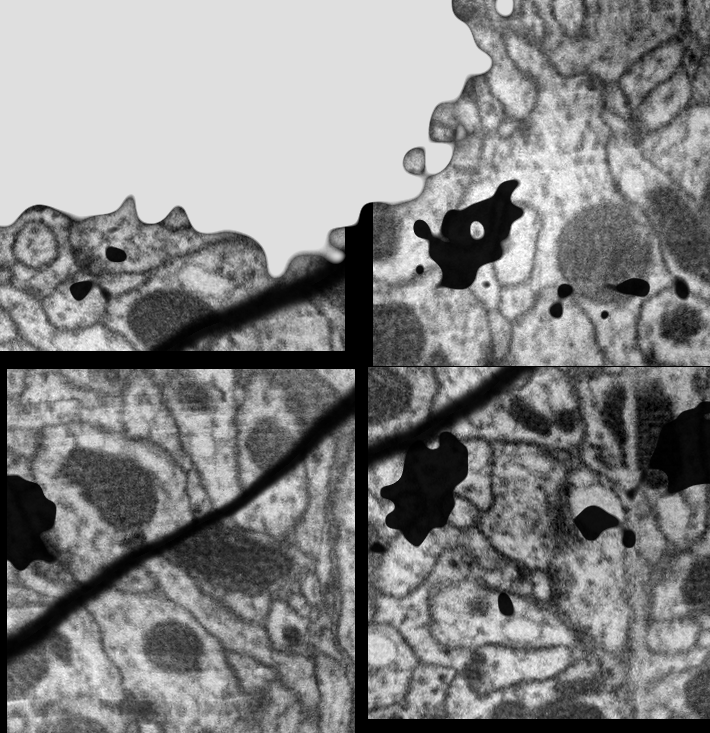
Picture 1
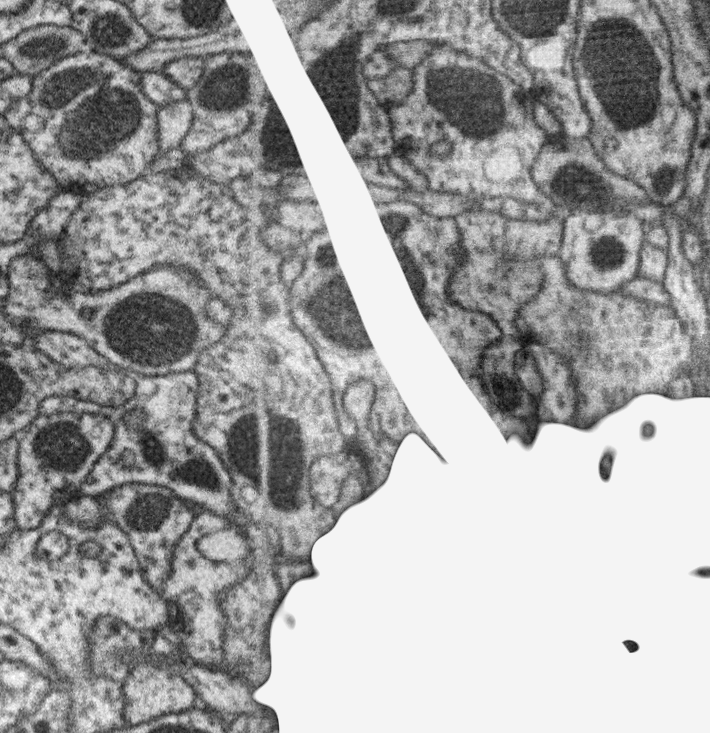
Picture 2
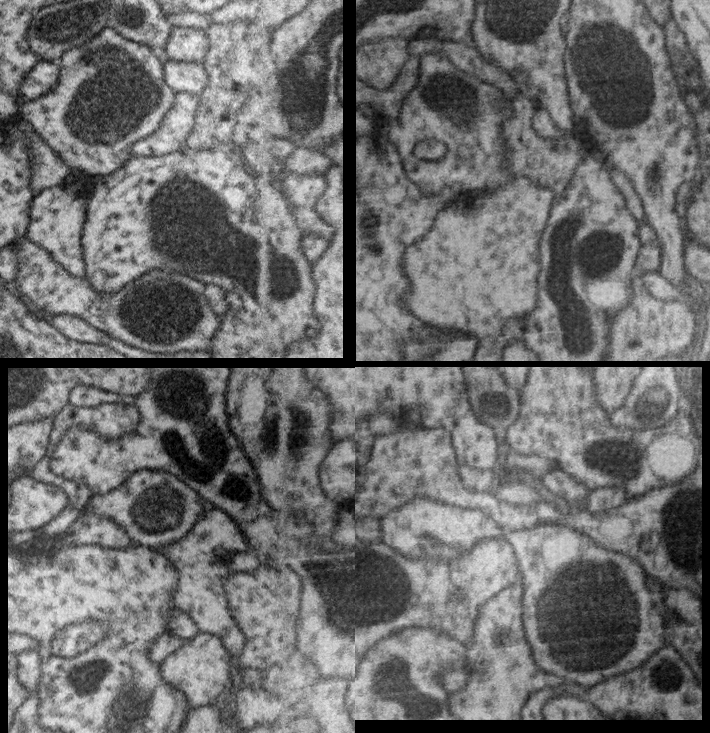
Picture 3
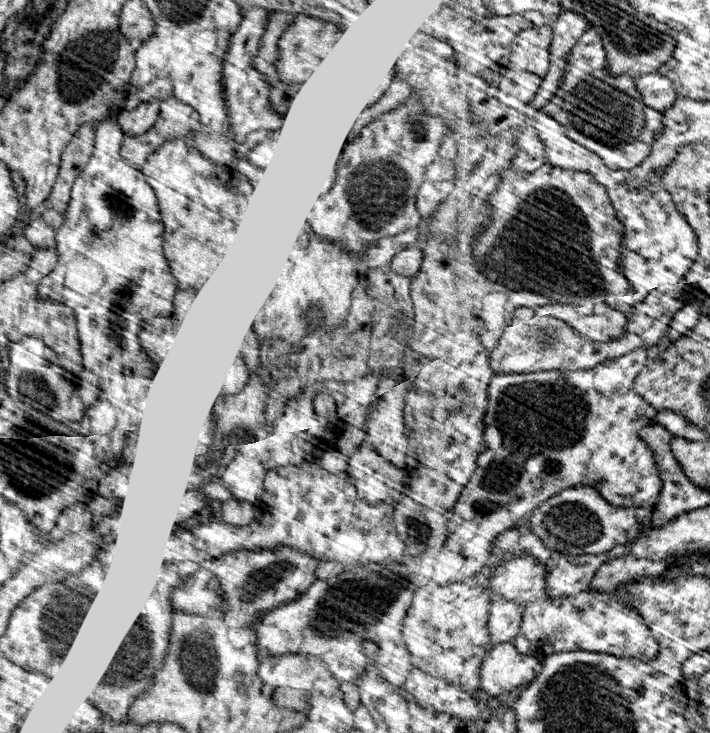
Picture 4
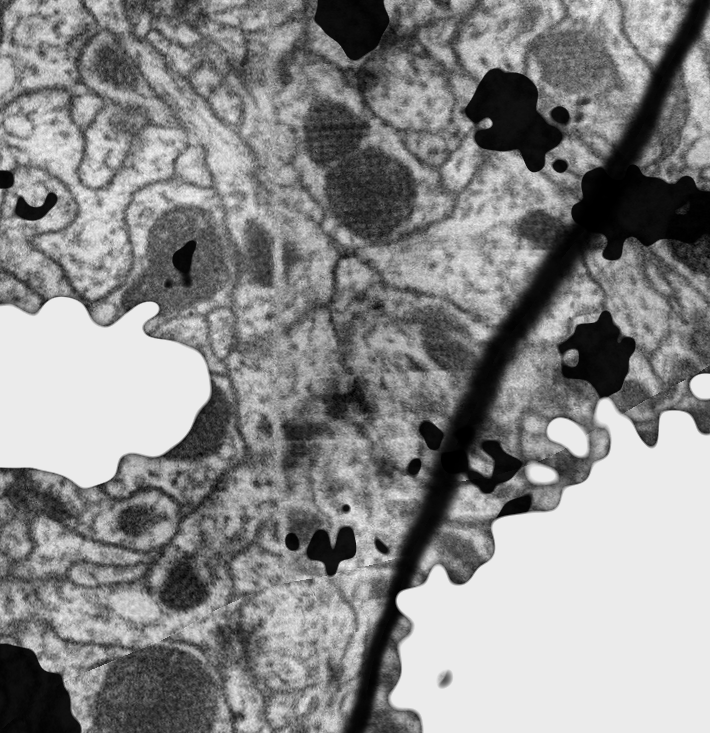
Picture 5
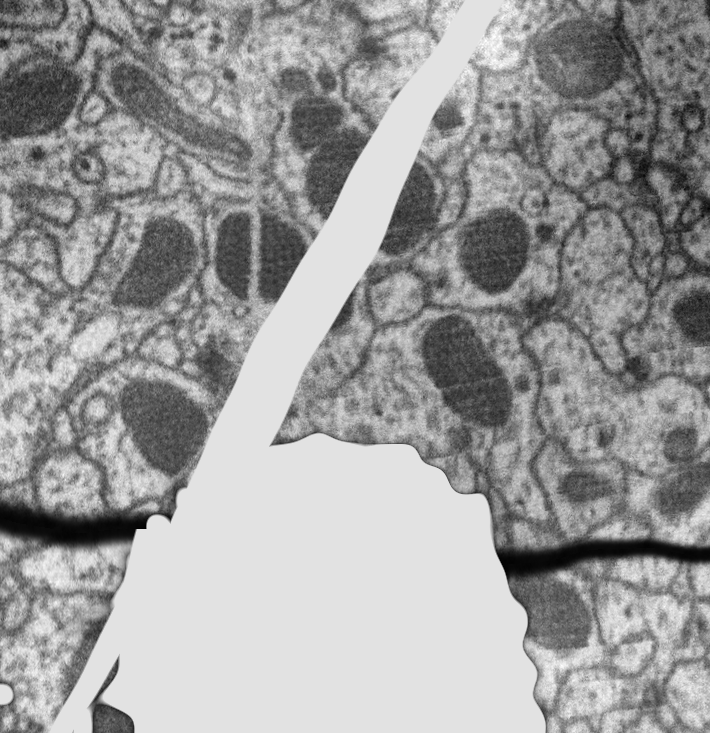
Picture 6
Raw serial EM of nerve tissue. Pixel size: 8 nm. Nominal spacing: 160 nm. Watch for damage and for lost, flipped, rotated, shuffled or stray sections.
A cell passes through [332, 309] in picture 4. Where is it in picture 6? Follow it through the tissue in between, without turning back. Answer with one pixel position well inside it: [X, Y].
[509, 248]

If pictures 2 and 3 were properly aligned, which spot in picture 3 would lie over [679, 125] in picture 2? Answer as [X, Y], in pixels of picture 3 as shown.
[671, 124]

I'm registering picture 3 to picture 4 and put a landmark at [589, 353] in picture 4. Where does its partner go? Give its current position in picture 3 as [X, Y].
[119, 326]

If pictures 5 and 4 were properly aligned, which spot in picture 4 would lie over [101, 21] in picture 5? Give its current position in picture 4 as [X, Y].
[618, 10]

